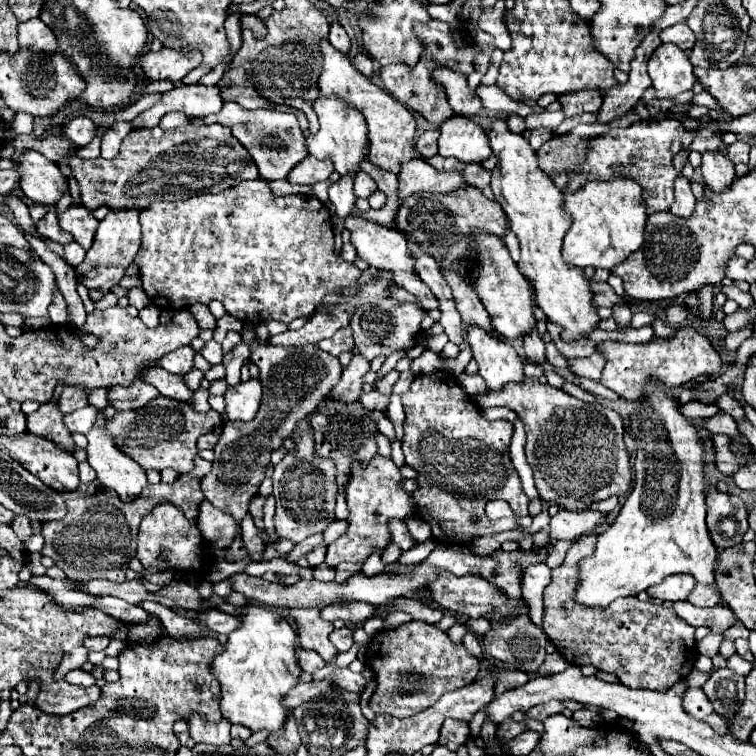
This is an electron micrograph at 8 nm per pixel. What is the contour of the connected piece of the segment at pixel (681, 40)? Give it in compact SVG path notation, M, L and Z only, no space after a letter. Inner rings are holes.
M678 23L678 25L662 29L660 31L660 39L662 39L662 43L674 43L674 45L678 45L684 51L692 49L692 45L696 41L694 31L686 23Z

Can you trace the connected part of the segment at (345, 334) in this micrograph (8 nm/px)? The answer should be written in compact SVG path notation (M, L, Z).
M350 327L338 329L338 331L334 333L334 337L322 339L322 341L318 343L318 347L320 347L322 351L328 351L328 353L334 355L334 357L338 357L338 355L344 353L344 351L354 351L354 341L352 341L352 331L350 331Z

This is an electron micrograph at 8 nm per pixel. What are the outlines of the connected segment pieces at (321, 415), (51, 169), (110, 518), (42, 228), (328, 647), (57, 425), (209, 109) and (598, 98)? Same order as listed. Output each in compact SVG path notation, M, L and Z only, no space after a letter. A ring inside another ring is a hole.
M326 401L322 405L322 409L314 417L310 417L310 423L312 423L312 429L314 429L314 439L316 439L316 453L320 457L334 457L334 461L336 461L338 489L342 489L342 485L346 481L346 475L350 473L352 459L358 459L358 461L366 463L378 451L376 449L376 439L374 439L376 425L364 413L366 413L366 409L358 401L356 403Z
M28 151L16 159L16 169L22 171L20 189L36 205L54 207L68 193L68 181L60 167L48 161L38 151Z
M202 457L194 459L194 469L190 473L180 475L172 485L158 483L142 489L142 493L130 501L122 501L116 491L100 489L98 493L84 495L66 503L68 513L60 521L42 523L42 535L46 539L42 555L48 555L56 561L56 565L66 573L68 579L88 581L88 579L112 579L116 583L124 581L124 573L128 569L128 561L136 555L136 535L142 515L150 513L150 509L158 501L172 501L186 513L188 519L196 519L198 503L202 503L204 495L200 491L200 479L210 473L212 463ZM116 535L120 543L116 543Z
M52 209L46 213L44 219L40 219L40 221L36 223L36 231L38 231L40 235L44 235L46 239L56 241L56 243L62 243L62 245L74 241L70 233L66 233L66 231L60 229L60 225L58 225L58 215L56 215L56 211L52 211Z
M292 609L290 617L298 625L298 641L302 649L318 651L324 661L330 661L338 655L338 649L332 645L328 635L332 633L332 623L320 617L320 611L314 609Z
M50 399L48 403L40 405L36 413L28 415L28 431L34 435L42 435L54 439L54 443L66 447L66 451L74 451L74 441L70 431L66 431L62 423L62 413L58 409L58 401Z
M178 85L172 91L164 93L162 99L150 107L150 113L140 113L132 125L134 127L156 127L160 117L170 111L182 111L190 117L204 117L218 113L222 109L222 97L218 87L206 85Z
M570 91L570 93L562 93L558 95L558 103L562 105L562 111L566 117L572 115L580 115L586 111L598 111L598 107L602 105L602 91Z

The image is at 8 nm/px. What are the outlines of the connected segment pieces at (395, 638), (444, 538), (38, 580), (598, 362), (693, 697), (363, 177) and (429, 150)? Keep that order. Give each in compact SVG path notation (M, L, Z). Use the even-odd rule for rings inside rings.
M410 621L390 631L382 629L368 647L366 663L376 673L376 691L370 699L372 711L400 719L428 709L448 691L470 685L480 671L480 663L474 655L462 645L452 643L444 631L424 621Z
M448 371L416 376L410 389L402 394L402 405L406 413L402 451L406 461L420 461L420 469L428 473L428 481L420 483L412 493L414 515L430 525L432 537L438 543L472 543L482 535L518 529L518 519L528 515L530 499L522 491L508 453L512 425L508 421L486 421L458 379ZM492 499L508 501L514 517L490 521L484 515L484 507Z
M46 575L42 577L32 577L30 579L32 585L44 589L46 593L52 595L54 601L58 601L64 609L84 609L84 607L92 607L92 595L78 591L70 581L66 579L50 579Z
M598 351L598 355L569 359L568 370L576 375L580 375L580 377L588 377L588 379L598 381L600 373L604 369L604 363L606 363L606 359L604 359L602 351Z
M686 689L684 697L682 697L682 705L684 705L684 711L690 717L708 723L710 727L714 727L714 731L718 735L726 735L728 733L726 717L722 717L722 715L718 715L714 711L710 699L706 697L706 693L702 689Z
M360 171L358 175L356 175L356 179L354 179L354 193L356 193L356 197L368 197L368 195L372 195L374 191L378 189L378 185L374 183L374 179L368 175L368 173L364 173L364 171Z
M430 129L430 131L424 131L422 135L420 135L420 139L418 139L418 143L416 143L416 151L424 157L424 159L428 159L428 157L434 157L436 153L438 153L438 135L440 135L440 131L438 129Z

